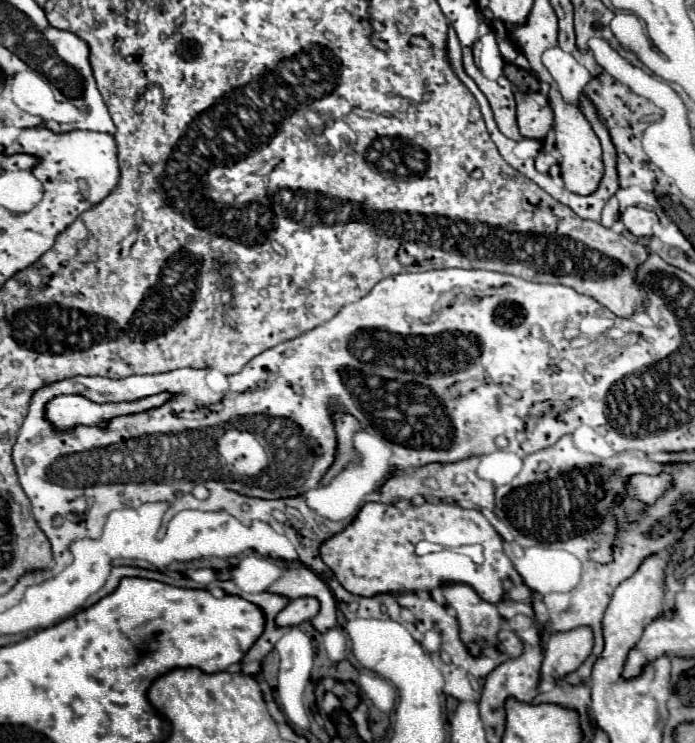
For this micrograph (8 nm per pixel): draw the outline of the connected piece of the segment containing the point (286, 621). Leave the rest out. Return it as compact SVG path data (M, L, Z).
M298 597L294 601L290 601L280 613L276 623L282 627L288 625L300 625L304 621L310 621L320 609L320 601L316 597Z

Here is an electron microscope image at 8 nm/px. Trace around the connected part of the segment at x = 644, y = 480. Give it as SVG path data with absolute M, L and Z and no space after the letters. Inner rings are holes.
M662 471L658 475L630 475L624 489L628 499L642 501L644 505L654 505L656 497L662 497L666 489L672 487L672 475Z

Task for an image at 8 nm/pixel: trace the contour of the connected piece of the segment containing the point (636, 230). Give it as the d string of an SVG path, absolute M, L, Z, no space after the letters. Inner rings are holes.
M628 207L620 215L620 221L636 237L652 237L654 235L652 227L656 223L660 223L660 219L658 219L658 215L654 211L648 211L648 209L642 209L642 207Z

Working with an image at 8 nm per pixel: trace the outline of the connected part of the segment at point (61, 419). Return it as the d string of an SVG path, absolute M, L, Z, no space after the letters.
M156 393L156 395L150 395L150 397L142 397L142 399L136 399L136 401L120 401L120 403L94 403L90 401L88 397L84 395L58 395L54 399L50 399L46 403L46 419L52 423L54 431L70 431L78 425L88 425L88 427L100 427L100 429L106 429L108 423L114 419L114 417L120 417L120 415L136 415L136 413L144 413L144 411L150 411L150 409L156 409L168 401L176 399L174 393Z

